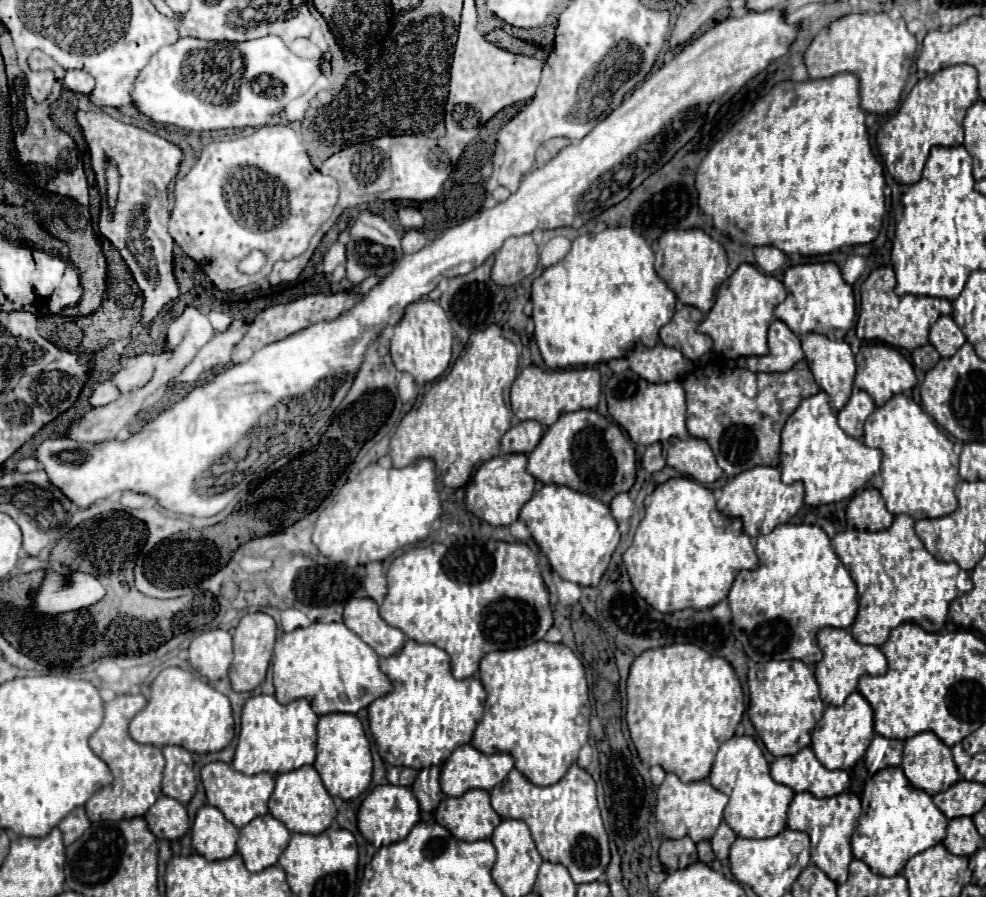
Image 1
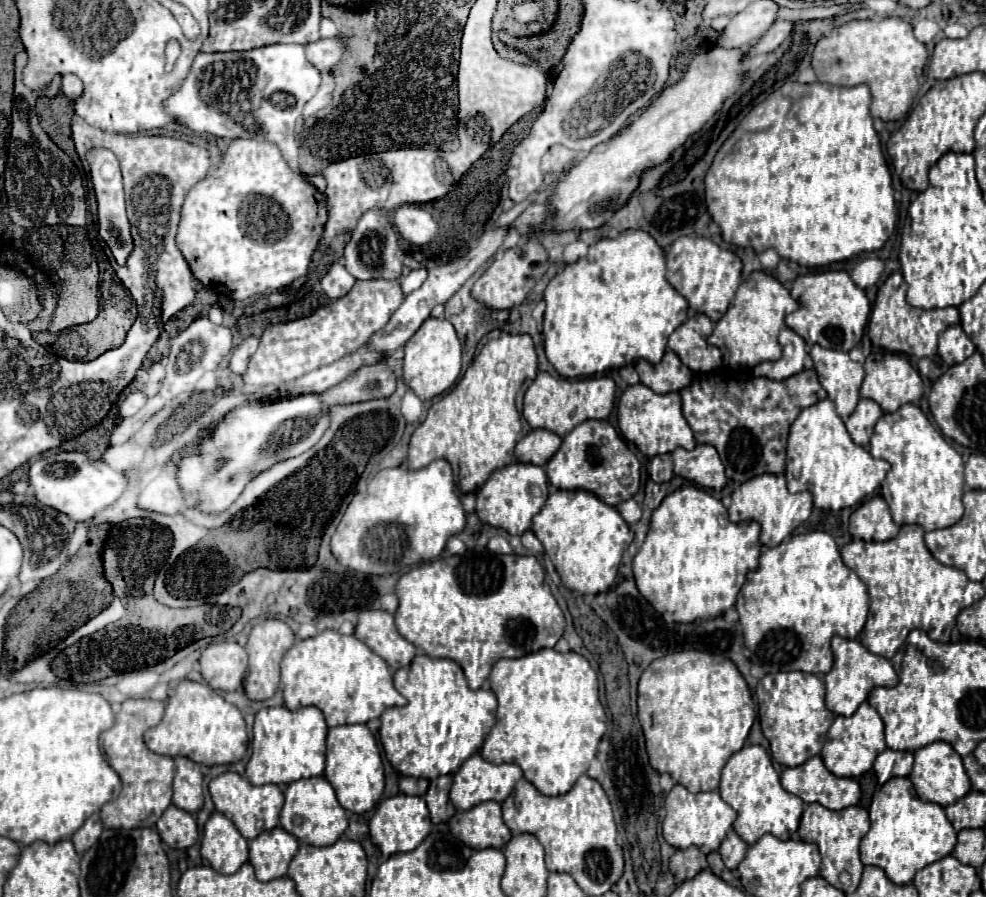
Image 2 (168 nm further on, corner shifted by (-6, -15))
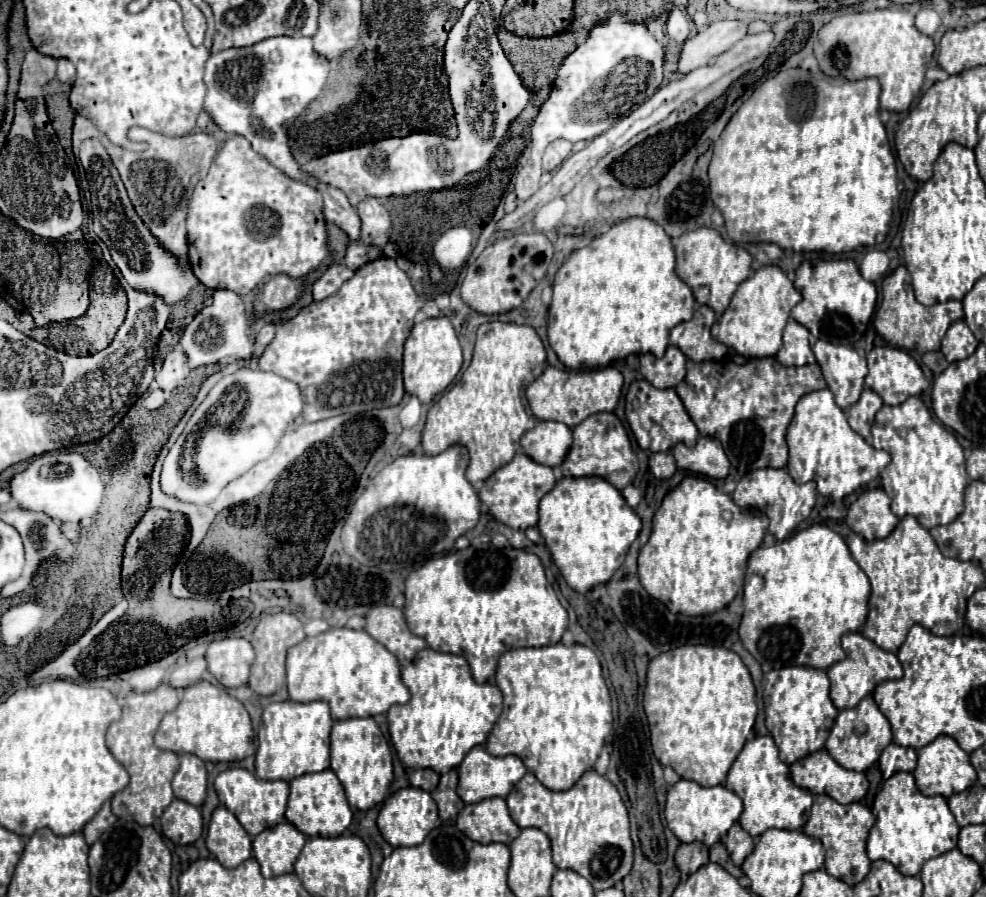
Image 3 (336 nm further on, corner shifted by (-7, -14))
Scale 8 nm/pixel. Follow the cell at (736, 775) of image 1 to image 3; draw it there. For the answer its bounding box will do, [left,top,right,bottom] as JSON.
[724,736,812,838]

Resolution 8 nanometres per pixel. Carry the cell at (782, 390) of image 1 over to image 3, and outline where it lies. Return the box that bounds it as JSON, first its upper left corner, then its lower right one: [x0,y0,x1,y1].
[676,358,826,474]

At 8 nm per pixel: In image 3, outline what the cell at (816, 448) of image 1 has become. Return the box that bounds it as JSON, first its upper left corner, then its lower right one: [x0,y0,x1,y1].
[786,388,890,500]

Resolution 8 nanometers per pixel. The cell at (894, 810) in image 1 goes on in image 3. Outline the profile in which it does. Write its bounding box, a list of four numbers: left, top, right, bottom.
[868,772,960,876]

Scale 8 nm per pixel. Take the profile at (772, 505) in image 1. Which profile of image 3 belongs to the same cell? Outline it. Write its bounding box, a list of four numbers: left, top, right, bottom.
[732,468,816,540]

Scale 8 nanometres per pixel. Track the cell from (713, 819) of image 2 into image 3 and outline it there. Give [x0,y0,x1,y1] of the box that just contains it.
[664,780,742,846]

